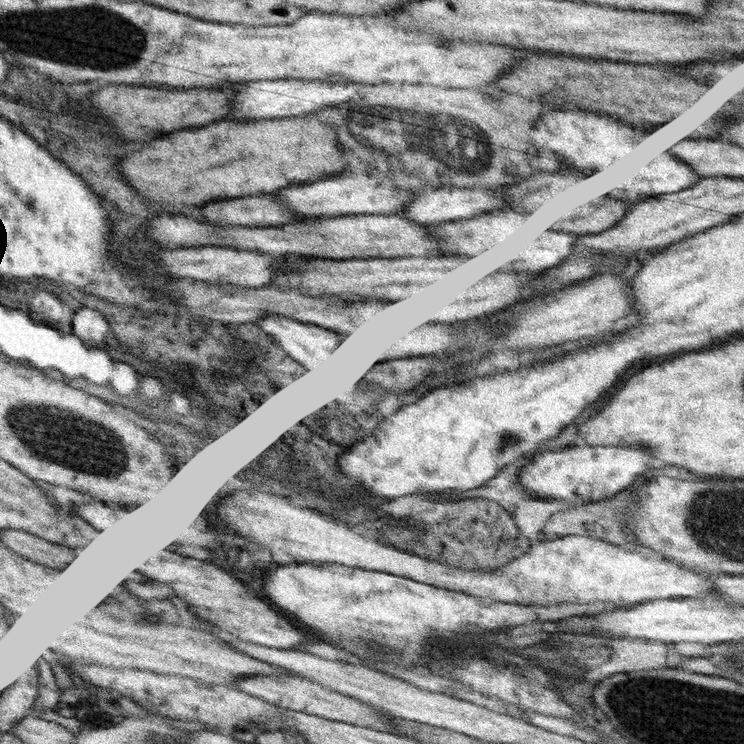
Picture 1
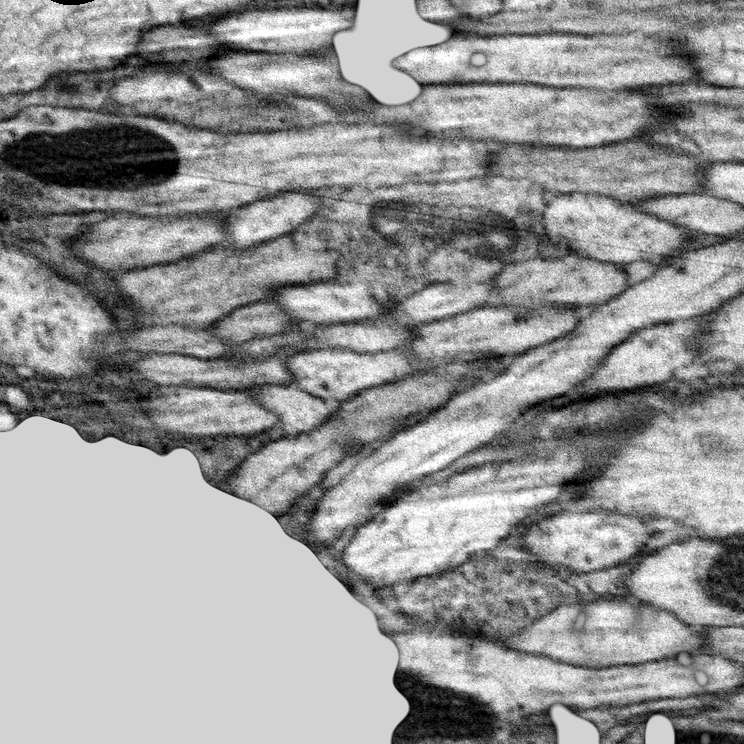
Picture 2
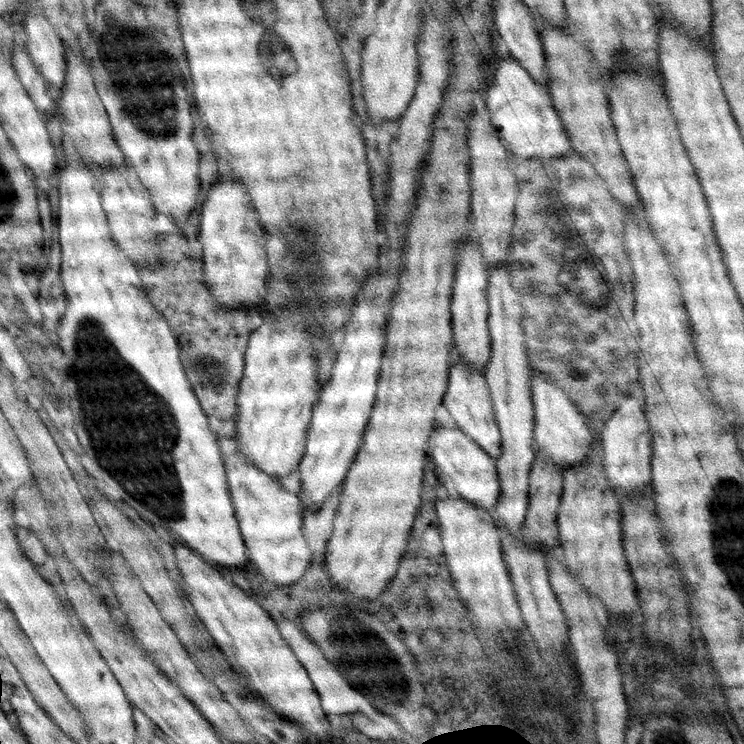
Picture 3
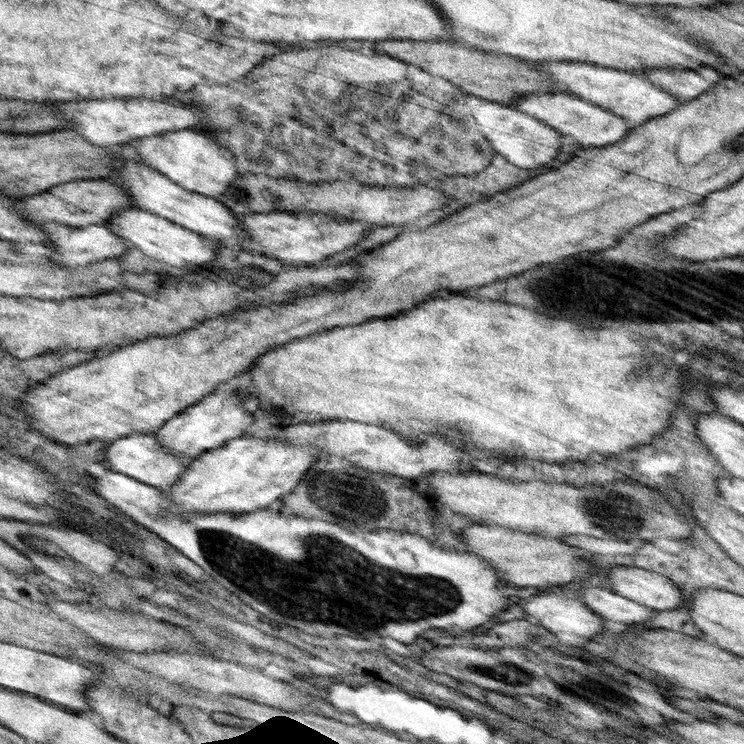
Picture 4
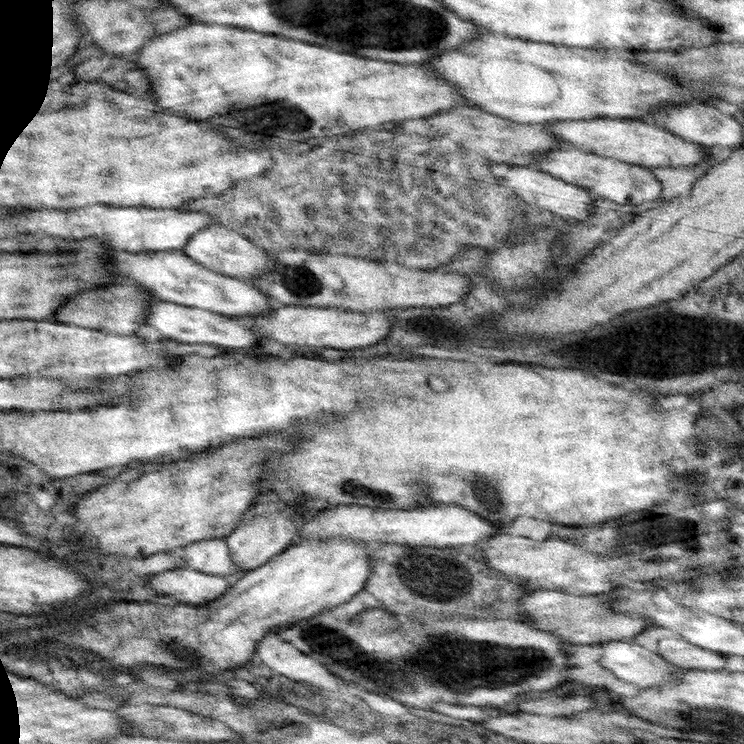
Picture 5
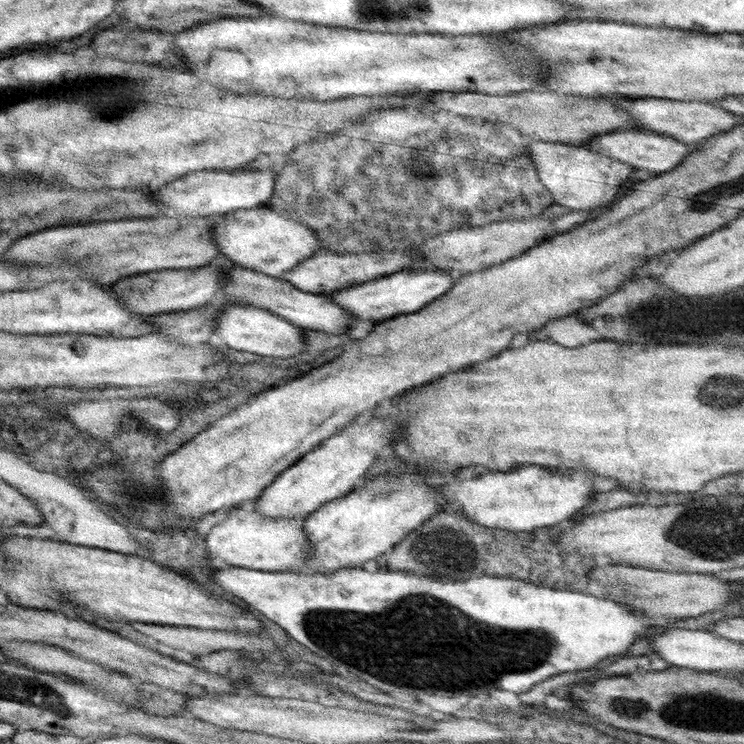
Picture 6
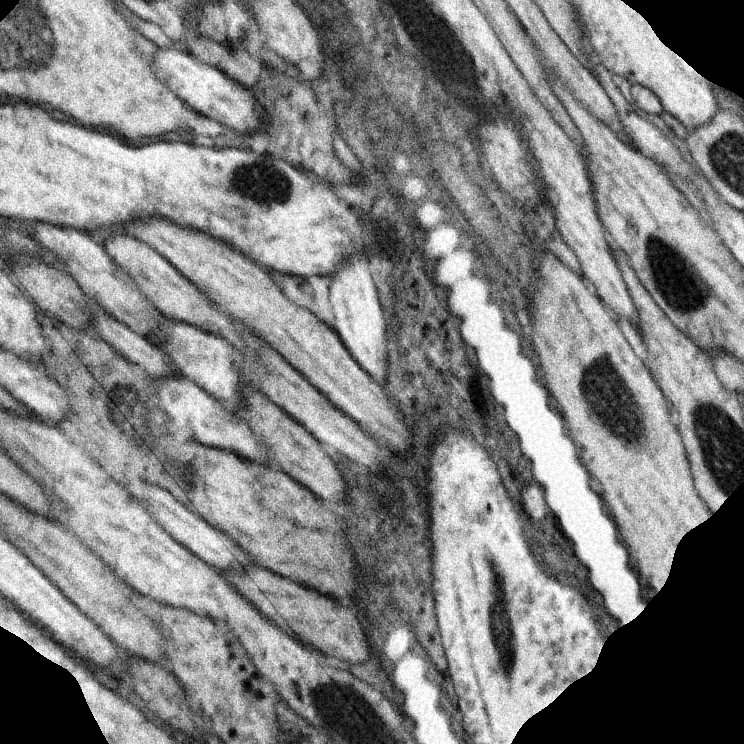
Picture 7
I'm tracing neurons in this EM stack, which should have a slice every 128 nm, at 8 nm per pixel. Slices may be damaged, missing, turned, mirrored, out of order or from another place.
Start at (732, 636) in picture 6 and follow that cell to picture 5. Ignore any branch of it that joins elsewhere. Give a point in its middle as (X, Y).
(681, 653)

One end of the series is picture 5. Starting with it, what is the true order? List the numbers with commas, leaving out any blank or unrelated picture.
5, 4, 6, 3, 2, 1, 7

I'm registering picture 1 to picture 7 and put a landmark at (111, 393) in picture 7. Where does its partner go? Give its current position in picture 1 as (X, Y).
(485, 148)

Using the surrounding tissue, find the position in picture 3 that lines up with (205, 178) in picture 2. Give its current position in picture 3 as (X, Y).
(695, 454)

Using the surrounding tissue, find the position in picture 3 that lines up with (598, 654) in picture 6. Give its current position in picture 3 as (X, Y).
(65, 259)

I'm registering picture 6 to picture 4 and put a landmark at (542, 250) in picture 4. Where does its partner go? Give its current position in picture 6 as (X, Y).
(602, 284)

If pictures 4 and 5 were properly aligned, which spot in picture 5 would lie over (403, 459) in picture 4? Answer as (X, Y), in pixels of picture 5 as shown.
(489, 533)

